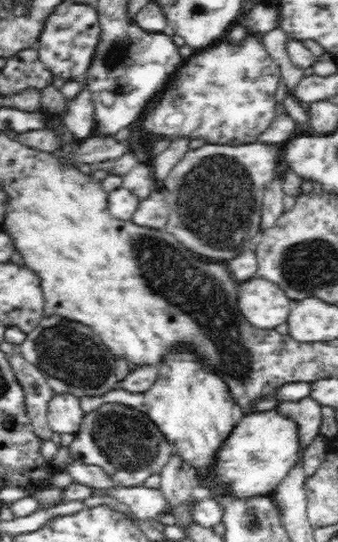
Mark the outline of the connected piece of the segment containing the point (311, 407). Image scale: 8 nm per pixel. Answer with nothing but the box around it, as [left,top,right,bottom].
[280,396,322,446]

